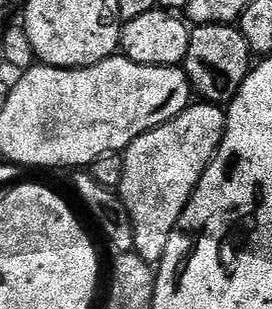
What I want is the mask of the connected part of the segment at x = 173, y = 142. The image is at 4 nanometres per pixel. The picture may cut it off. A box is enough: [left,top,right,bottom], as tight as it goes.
[119,103,226,266]

